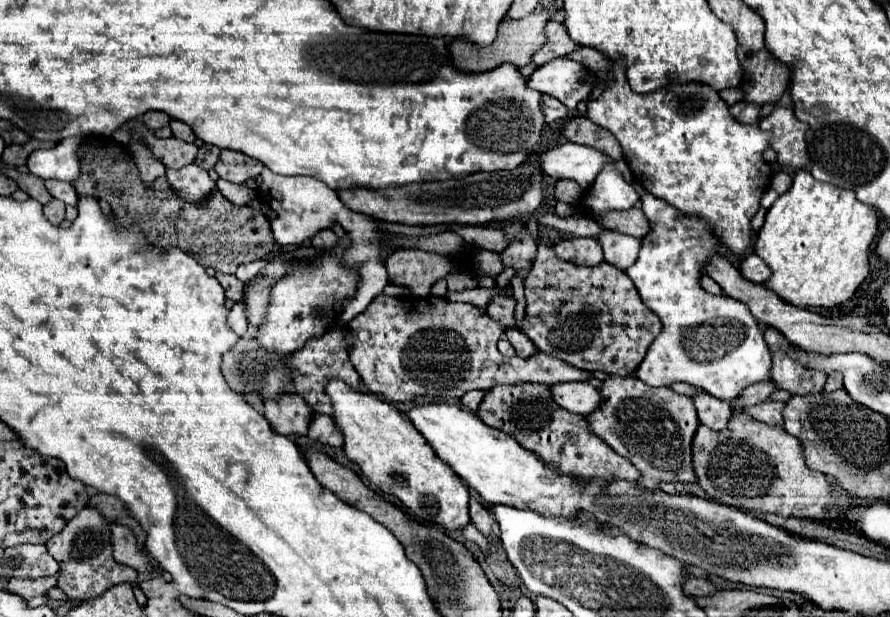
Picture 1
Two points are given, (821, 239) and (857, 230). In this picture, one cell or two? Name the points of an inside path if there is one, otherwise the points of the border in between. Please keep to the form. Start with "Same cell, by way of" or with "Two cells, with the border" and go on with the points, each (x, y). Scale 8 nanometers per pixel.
Same cell, by way of (839, 230)

